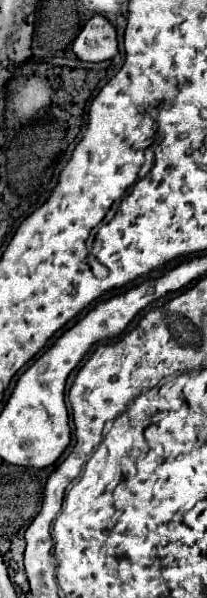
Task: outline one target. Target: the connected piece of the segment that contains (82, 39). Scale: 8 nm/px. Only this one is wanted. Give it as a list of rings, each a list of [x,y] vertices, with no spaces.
[[[92,16],[72,44],[74,54],[86,62],[102,62],[118,52],[116,30],[104,16]]]

